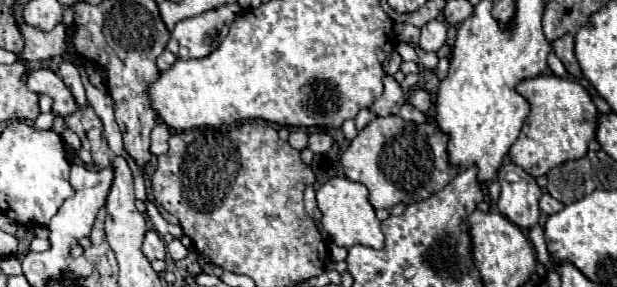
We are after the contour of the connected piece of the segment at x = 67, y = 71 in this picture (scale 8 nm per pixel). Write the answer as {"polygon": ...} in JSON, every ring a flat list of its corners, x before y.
{"polygon":[[61,62,57,74,59,74,59,76,63,78,63,82,71,88,71,92,73,92,77,104,79,104,79,106,85,106,85,104,87,104,87,98,85,98,85,88,83,88,81,74,79,74,77,66,71,64,71,62]]}

